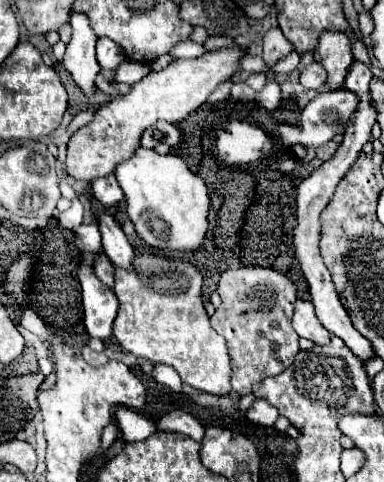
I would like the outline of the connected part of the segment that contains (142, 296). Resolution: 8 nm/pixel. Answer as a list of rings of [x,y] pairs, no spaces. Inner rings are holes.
[[[136,254],[132,268],[126,270],[114,266],[114,276],[114,294],[120,302],[114,320],[114,336],[120,346],[154,364],[162,362],[172,366],[182,382],[196,390],[216,396],[228,394],[232,390],[230,356],[226,342],[214,332],[204,310],[200,296],[200,270],[188,260]]]

